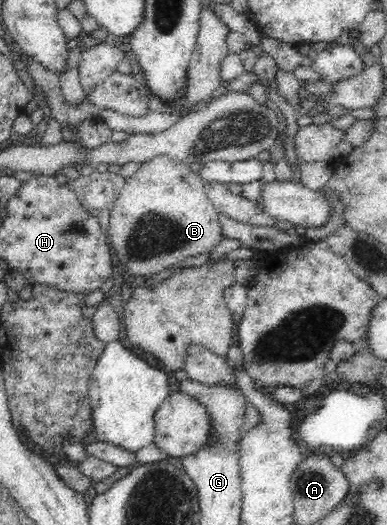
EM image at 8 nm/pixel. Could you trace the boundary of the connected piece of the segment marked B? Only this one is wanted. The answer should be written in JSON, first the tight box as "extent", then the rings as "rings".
{"extent":[108,155,225,278],"rings":[[[168,155],[148,159],[126,180],[109,215],[108,240],[111,240],[116,264],[134,277],[147,278],[152,273],[160,273],[184,261],[187,257],[196,257],[206,251],[212,251],[225,238],[218,215],[214,204],[204,191],[204,181],[199,174],[190,170],[188,163],[171,159]]]}

